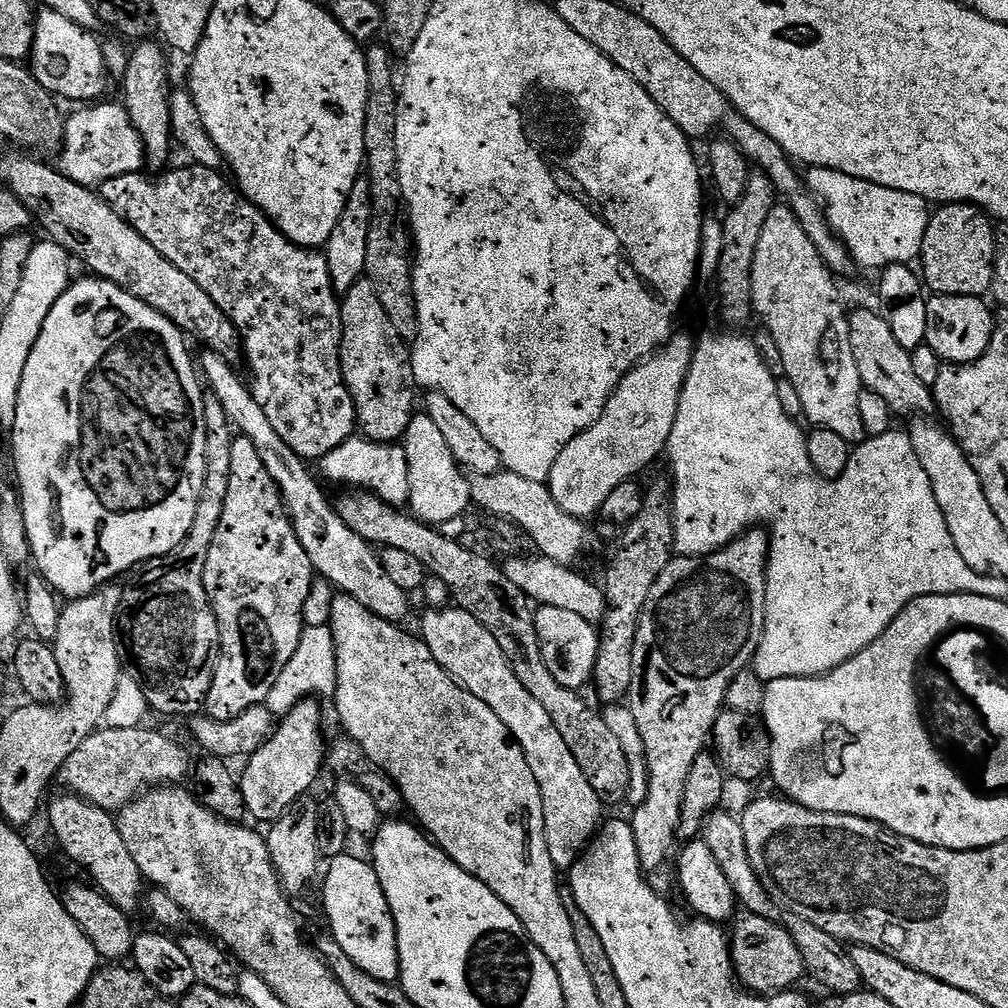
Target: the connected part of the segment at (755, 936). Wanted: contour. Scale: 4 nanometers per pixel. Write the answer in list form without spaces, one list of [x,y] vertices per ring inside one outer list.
[[[745,915],[741,922],[740,929],[730,936],[732,945],[732,967],[736,970],[736,979],[747,991],[762,996],[774,996],[777,992],[787,992],[800,980],[800,975],[805,975],[802,954],[794,942],[794,938],[777,921],[767,920],[761,916]]]

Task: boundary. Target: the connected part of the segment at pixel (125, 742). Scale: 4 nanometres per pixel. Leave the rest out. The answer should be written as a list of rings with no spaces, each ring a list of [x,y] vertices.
[[[101,727],[66,758],[60,767],[59,783],[64,783],[69,793],[113,814],[153,788],[179,785],[190,772],[187,754],[170,737],[148,727]]]

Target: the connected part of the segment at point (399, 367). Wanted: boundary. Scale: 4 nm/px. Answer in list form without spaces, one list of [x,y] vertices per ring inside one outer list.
[[[366,278],[359,280],[349,292],[343,293],[340,313],[342,378],[356,407],[359,431],[376,444],[403,441],[417,411],[418,385],[414,378],[409,345],[400,337],[398,330],[394,330],[394,322],[390,322],[390,314],[386,314],[386,306],[382,306],[378,290],[374,290],[374,282]]]

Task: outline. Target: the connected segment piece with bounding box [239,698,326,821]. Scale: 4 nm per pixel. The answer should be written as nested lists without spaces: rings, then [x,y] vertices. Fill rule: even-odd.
[[[315,699],[303,700],[279,721],[272,736],[254,755],[247,757],[244,776],[239,777],[240,789],[248,807],[248,816],[256,820],[271,821],[272,792],[308,794],[312,783],[320,776],[320,767],[326,764],[326,740],[320,733],[320,708]]]

